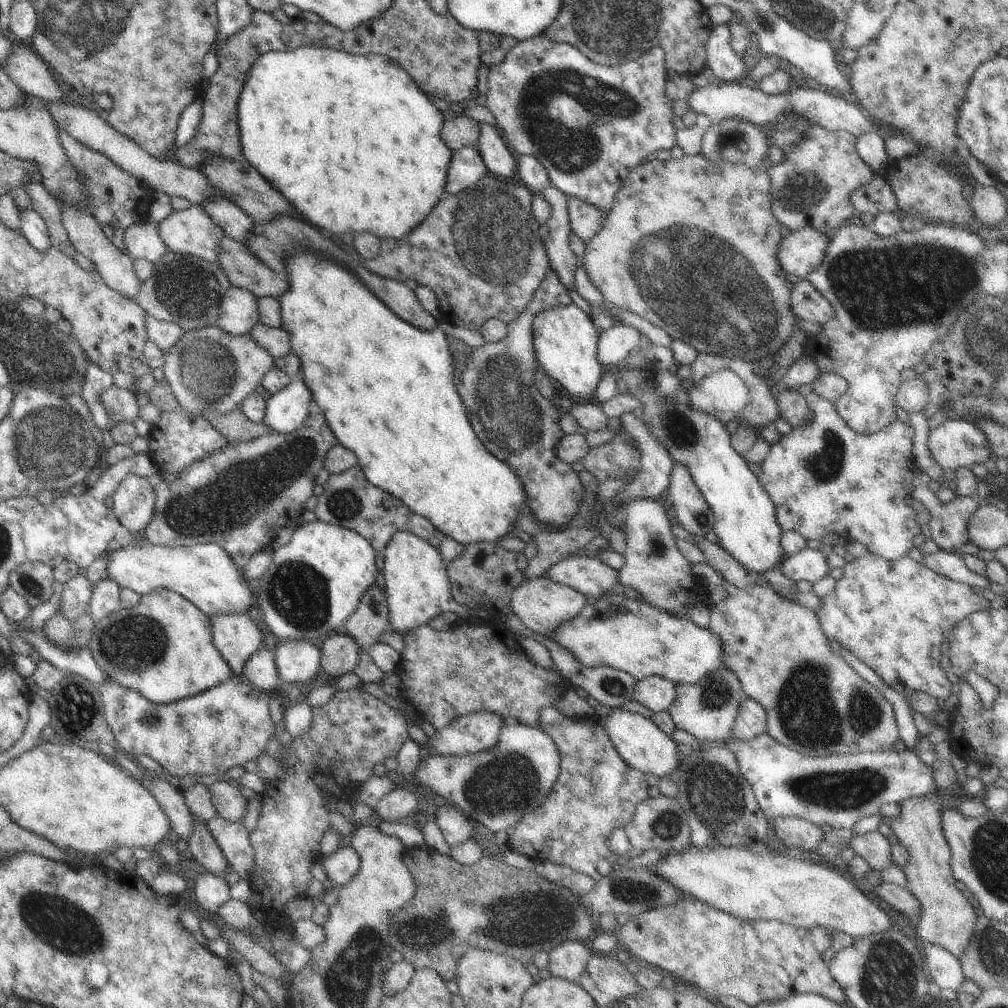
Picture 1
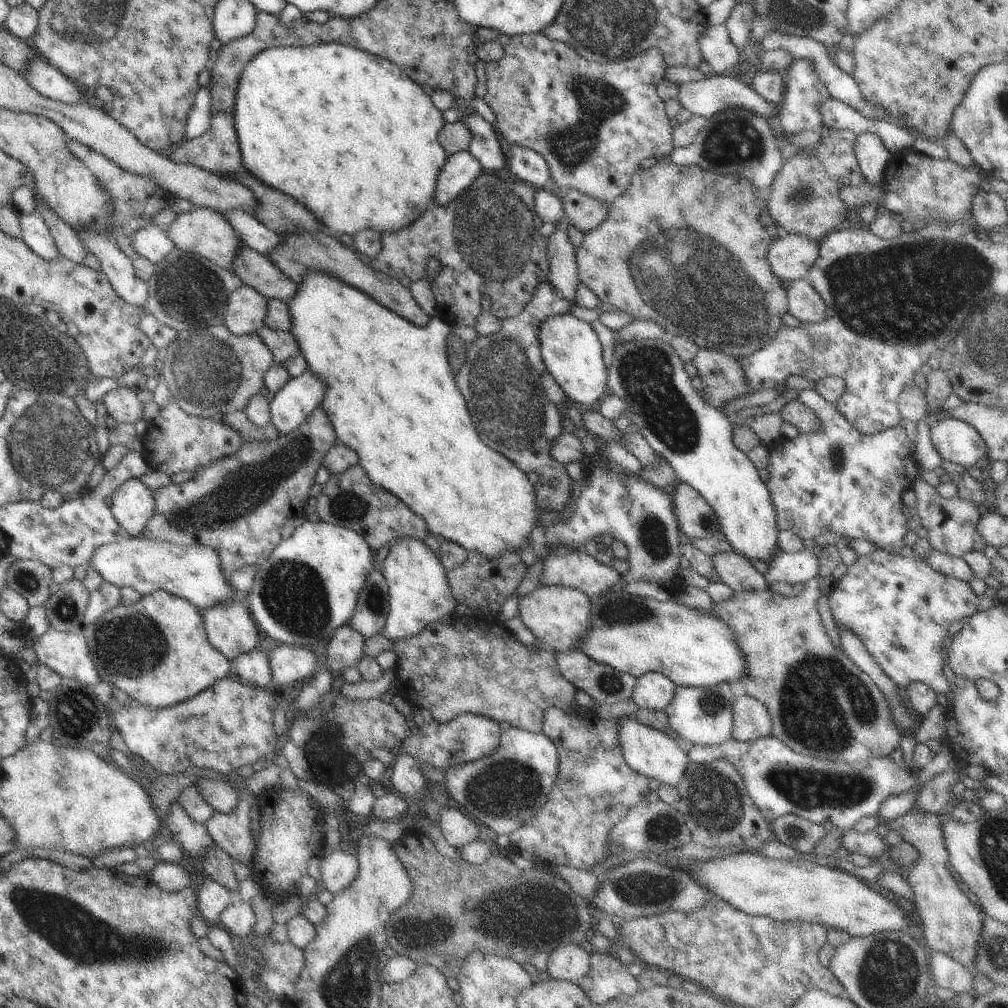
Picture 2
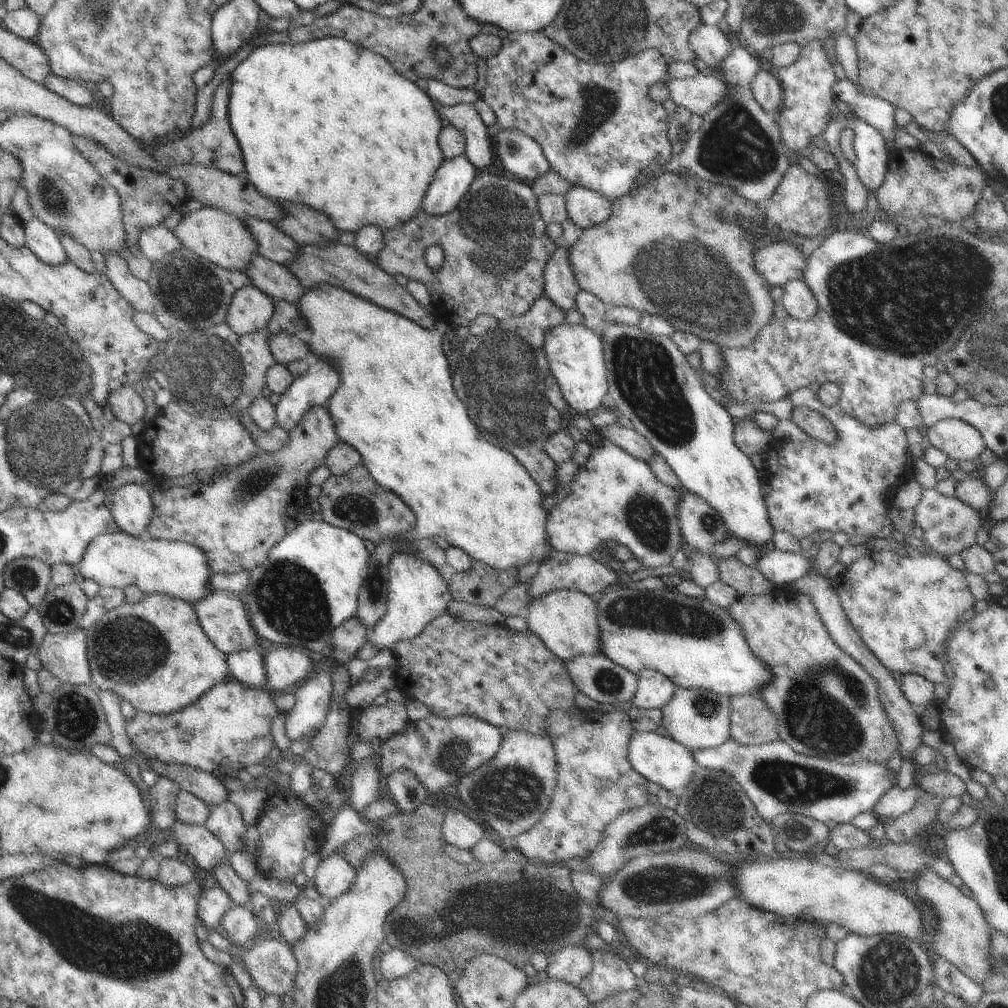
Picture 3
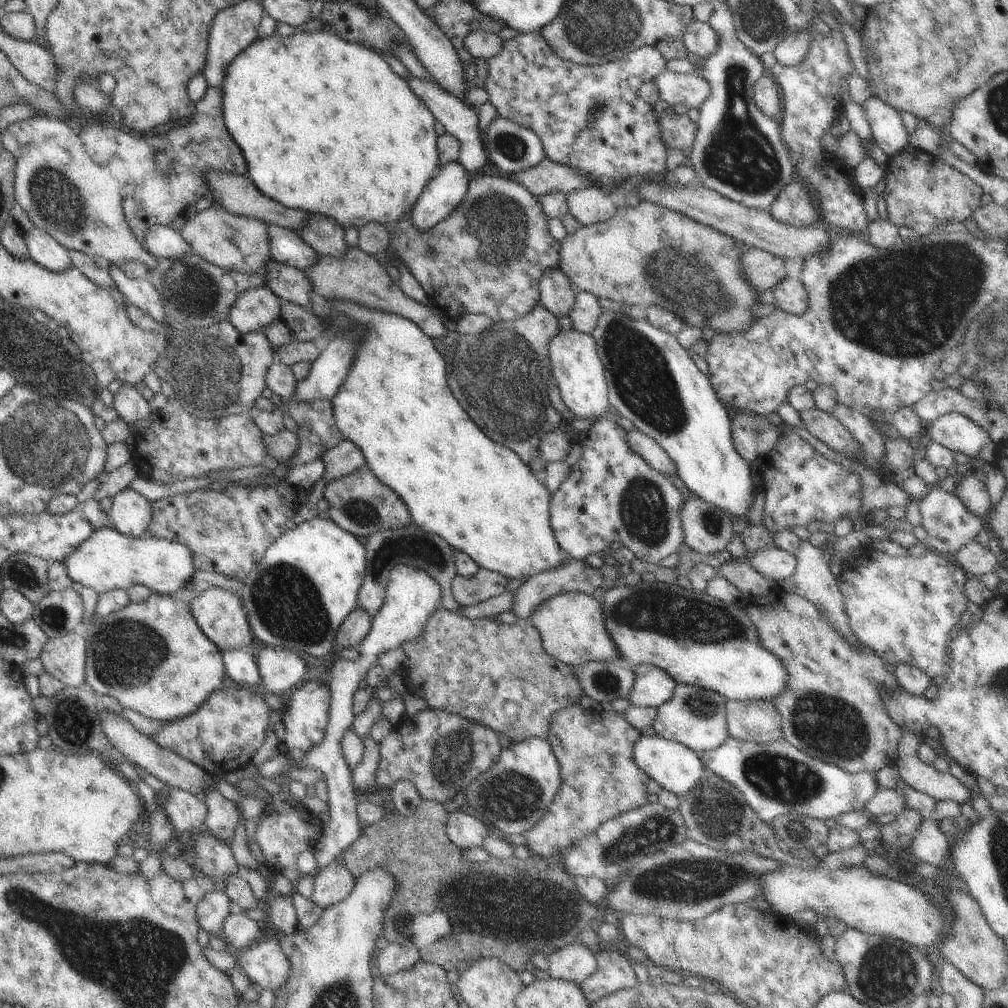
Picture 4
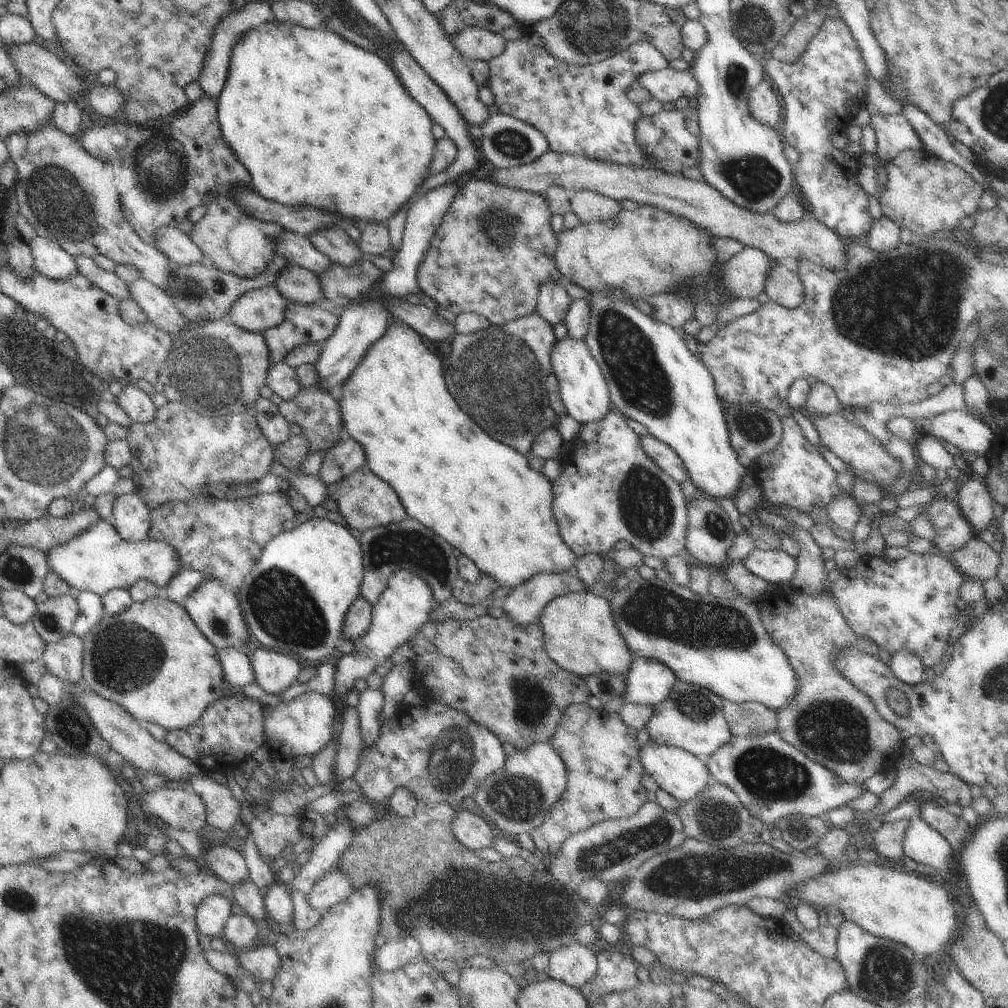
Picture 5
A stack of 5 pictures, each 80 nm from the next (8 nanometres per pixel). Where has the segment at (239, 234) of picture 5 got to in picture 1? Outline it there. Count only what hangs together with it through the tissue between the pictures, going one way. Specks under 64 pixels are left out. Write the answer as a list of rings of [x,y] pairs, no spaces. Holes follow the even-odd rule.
[[[200,205],[173,210],[157,227],[170,252],[219,262],[219,242],[226,234]]]

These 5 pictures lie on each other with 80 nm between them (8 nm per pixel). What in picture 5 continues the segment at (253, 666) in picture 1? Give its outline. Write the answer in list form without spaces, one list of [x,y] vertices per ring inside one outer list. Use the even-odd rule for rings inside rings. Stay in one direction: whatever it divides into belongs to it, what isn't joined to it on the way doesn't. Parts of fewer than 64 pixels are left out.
[[[235,647],[222,648],[217,652],[224,677],[232,686],[244,688],[255,682],[250,657]]]

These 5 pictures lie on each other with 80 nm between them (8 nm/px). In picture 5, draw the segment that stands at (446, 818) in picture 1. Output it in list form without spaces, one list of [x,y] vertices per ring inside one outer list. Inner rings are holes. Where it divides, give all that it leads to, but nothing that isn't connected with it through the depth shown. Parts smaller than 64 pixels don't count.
[[[465,809],[457,810],[452,831],[454,837],[463,846],[466,846],[468,851],[475,852],[492,847],[492,842],[496,840],[490,824],[484,818],[480,818],[480,816],[476,816],[476,814],[472,814]]]

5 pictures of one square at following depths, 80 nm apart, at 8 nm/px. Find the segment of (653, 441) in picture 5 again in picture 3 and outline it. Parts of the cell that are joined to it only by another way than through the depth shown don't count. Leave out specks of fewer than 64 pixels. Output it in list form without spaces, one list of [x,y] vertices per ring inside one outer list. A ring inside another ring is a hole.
[[[617,422],[605,425],[603,428],[598,429],[598,432],[602,437],[643,461],[656,453],[647,438],[644,438],[636,429],[627,429]]]

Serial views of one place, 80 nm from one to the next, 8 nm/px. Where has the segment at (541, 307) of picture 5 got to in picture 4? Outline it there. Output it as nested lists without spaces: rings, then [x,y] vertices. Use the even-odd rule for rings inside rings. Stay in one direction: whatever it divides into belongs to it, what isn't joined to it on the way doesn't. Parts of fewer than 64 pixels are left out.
[[[558,265],[548,269],[542,275],[539,289],[541,290],[540,303],[554,316],[562,318],[572,312],[578,290]]]

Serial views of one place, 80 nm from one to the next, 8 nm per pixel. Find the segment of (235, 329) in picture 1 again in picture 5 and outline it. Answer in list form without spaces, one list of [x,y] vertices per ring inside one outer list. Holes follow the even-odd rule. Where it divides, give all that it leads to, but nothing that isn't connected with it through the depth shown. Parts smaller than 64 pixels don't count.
[[[273,286],[246,292],[229,313],[230,322],[252,333],[263,333],[278,326],[290,302]]]

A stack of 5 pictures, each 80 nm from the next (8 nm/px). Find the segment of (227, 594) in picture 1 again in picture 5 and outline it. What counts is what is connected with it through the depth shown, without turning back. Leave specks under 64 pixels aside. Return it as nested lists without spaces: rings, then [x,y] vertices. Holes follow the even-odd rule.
[[[98,520],[92,528],[88,528],[86,532],[82,530],[82,534],[74,536],[72,540],[68,540],[66,544],[58,544],[56,548],[52,548],[50,552],[46,552],[48,558],[48,570],[56,572],[66,584],[78,589],[79,591],[90,591],[100,598],[113,589],[129,590],[134,584],[137,584],[142,578],[150,580],[156,586],[160,586],[162,590],[170,584],[170,578],[174,578],[182,569],[180,560],[178,560],[178,552],[174,552],[174,548],[166,542],[144,541],[128,542],[122,540],[118,532],[106,520]]]

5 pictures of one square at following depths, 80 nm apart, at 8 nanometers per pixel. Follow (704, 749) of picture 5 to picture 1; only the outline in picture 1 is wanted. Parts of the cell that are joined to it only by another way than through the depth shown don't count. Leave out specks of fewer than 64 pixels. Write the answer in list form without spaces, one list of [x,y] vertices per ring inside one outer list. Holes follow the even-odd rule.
[[[718,667],[712,675],[702,677],[695,683],[678,683],[676,688],[677,695],[668,712],[677,728],[686,730],[698,740],[726,742],[732,737],[738,709],[746,698],[740,679],[732,669]]]

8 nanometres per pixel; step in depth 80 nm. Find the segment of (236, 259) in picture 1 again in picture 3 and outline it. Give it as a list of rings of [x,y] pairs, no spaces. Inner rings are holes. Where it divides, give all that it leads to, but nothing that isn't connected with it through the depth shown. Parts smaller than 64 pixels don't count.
[[[256,252],[251,256],[246,270],[250,282],[270,298],[296,304],[306,289],[290,269]]]

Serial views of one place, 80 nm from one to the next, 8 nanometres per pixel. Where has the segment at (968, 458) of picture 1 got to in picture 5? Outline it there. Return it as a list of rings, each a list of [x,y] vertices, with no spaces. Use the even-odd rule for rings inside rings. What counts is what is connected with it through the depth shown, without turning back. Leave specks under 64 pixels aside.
[[[951,409],[931,420],[930,436],[954,444],[961,452],[987,455],[996,433],[966,410]]]

